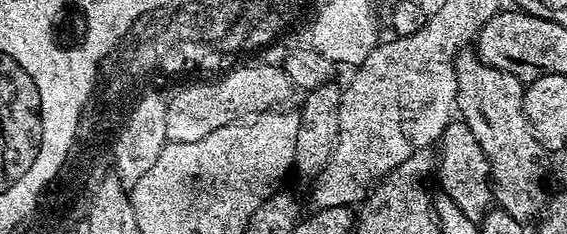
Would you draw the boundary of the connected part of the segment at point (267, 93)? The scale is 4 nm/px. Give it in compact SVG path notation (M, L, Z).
M260 62L257 66L240 66L237 70L232 70L229 74L221 73L219 76L221 78L216 78L213 82L192 82L189 86L184 86L181 90L176 90L170 97L167 99L168 107L166 108L166 136L168 137L169 143L177 142L178 144L194 144L194 140L202 140L202 136L210 136L210 132L214 132L218 128L223 126L231 126L233 122L238 122L241 120L251 119L253 116L259 116L265 112L271 111L273 108L280 108L284 101L294 93L294 87L290 76L286 76L283 65L276 64L276 66L267 66L266 63Z

